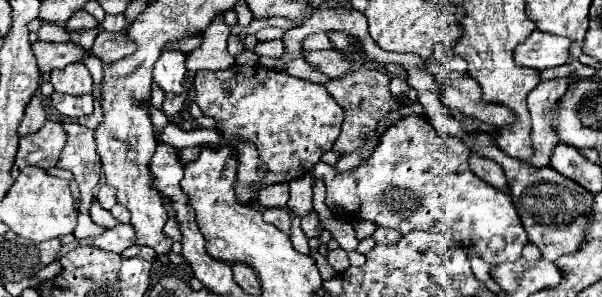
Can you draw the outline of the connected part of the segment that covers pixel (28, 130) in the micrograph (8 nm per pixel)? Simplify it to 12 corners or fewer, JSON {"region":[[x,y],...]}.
{"region":[[34,97],[18,133],[32,135],[46,121],[40,97]]}

